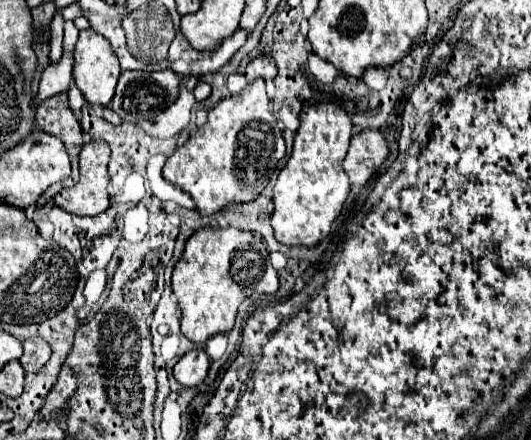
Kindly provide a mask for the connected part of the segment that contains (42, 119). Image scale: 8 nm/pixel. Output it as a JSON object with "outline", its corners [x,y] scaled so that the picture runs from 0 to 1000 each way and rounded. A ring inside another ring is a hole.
{"outline":[[[104,214],[89,227],[81,227],[77,236],[70,236],[70,282],[81,300],[100,305],[107,314],[119,318],[126,345],[130,345],[130,364],[137,377],[134,400],[119,414],[122,423],[141,423],[149,409],[149,345],[156,332],[156,295],[149,291],[149,277],[141,273],[130,232],[126,232],[126,214]]]}

